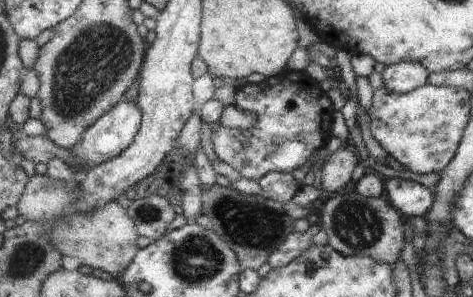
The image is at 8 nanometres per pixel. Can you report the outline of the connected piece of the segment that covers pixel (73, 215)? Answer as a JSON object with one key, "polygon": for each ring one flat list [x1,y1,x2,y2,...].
{"polygon":[[47,174,34,175,26,186,20,204,17,205,19,215,26,220,43,224,52,243,61,254,76,257,82,265,121,278,140,251,138,239,141,235,128,210,119,203,110,202,91,212,79,209,77,203,83,197,81,190,78,177,65,181,53,179]]}

